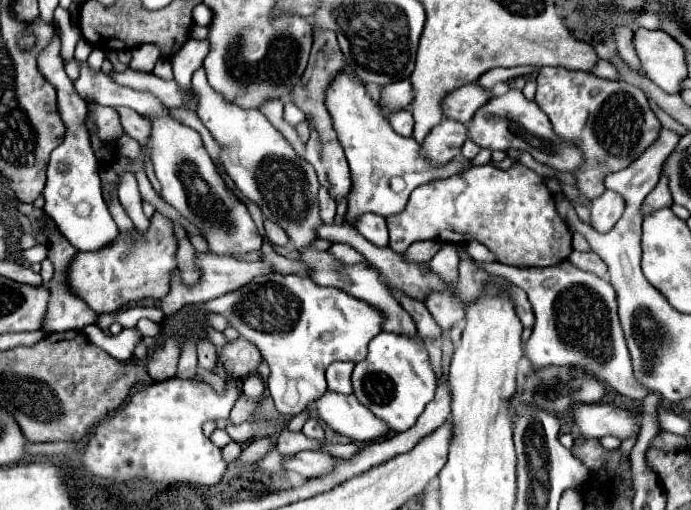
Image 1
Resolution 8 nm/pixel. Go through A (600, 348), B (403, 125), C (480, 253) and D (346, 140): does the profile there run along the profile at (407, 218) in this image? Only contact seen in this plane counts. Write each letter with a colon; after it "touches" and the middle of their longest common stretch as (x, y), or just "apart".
A: touches (547, 265)
B: apart
C: touches (484, 245)
D: touches (427, 183)

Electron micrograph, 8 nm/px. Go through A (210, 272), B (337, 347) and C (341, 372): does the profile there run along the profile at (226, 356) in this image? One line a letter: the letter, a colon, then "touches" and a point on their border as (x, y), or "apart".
A: apart
B: touches (253, 344)
C: apart

